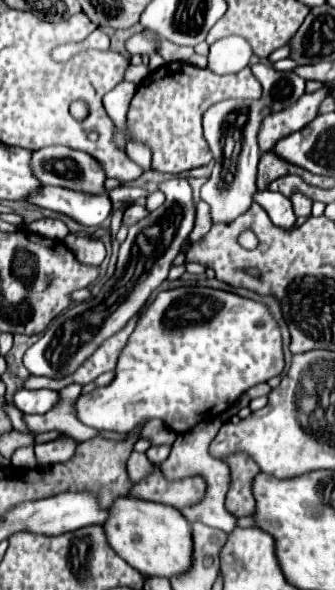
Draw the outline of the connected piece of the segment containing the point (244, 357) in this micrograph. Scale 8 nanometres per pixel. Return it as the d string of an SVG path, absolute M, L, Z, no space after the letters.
M175 287L159 291L155 301L141 311L135 331L125 349L121 349L115 379L107 387L97 387L91 393L81 395L75 409L77 417L97 431L131 433L151 419L161 419L175 433L185 433L201 421L219 417L239 399L239 395L279 375L283 367L281 331L265 303L223 289Z

